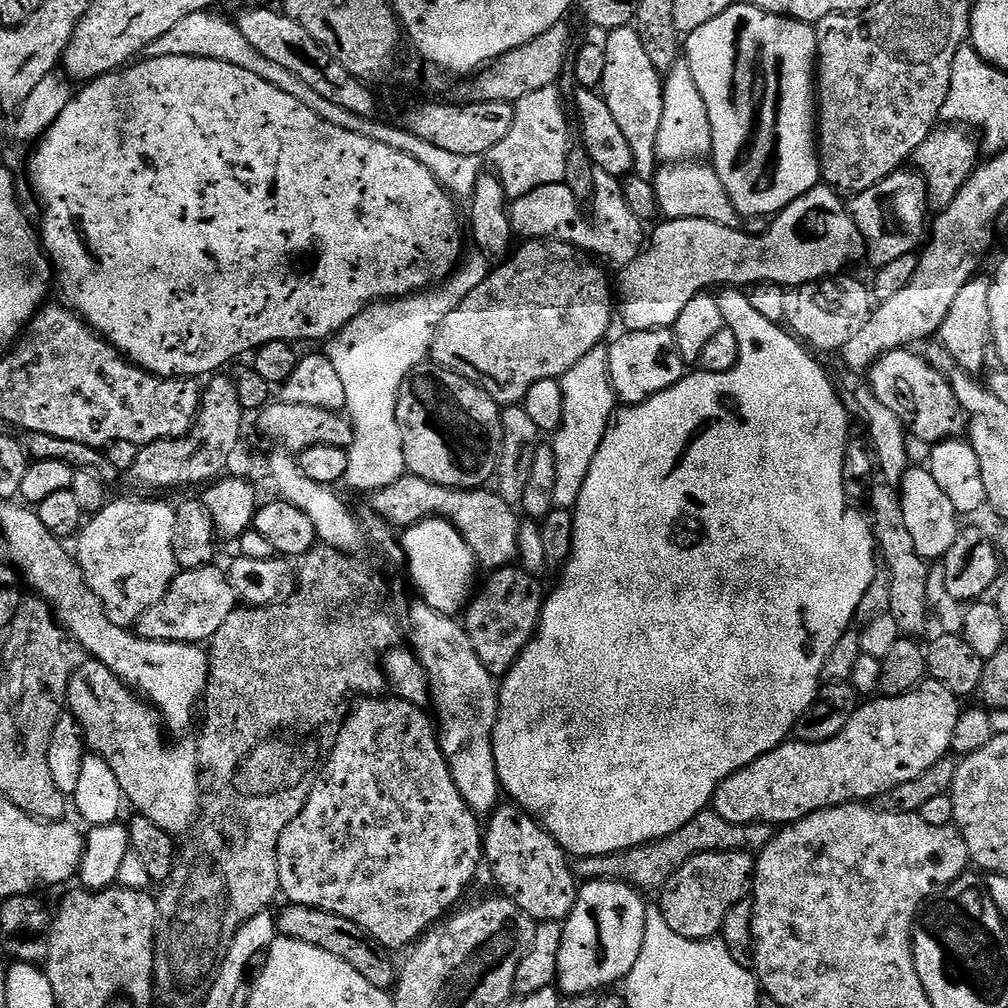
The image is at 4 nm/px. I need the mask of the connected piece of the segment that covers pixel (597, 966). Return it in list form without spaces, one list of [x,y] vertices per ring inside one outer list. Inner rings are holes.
[[[589,880],[577,891],[574,910],[563,921],[564,933],[562,946],[558,954],[558,988],[564,996],[587,996],[599,993],[599,988],[607,984],[619,985],[630,974],[646,934],[645,897],[628,884],[619,884],[617,880]]]

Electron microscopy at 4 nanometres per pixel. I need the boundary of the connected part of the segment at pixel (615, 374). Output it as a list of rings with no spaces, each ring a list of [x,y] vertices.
[[[667,328],[646,329],[641,332],[625,331],[624,336],[617,338],[613,344],[607,345],[608,361],[610,362],[610,374],[612,379],[612,389],[616,392],[617,401],[625,405],[641,404],[654,394],[674,386],[686,375],[686,365],[682,354],[678,354],[678,342],[674,342],[674,334]]]

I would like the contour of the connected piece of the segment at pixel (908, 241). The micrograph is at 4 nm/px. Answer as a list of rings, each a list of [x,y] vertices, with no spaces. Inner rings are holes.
[[[915,171],[891,172],[882,182],[870,186],[870,190],[855,193],[850,209],[864,239],[866,260],[872,263],[873,269],[894,262],[894,258],[902,258],[902,254],[916,252],[925,243],[924,212],[929,211],[928,191],[924,179]]]

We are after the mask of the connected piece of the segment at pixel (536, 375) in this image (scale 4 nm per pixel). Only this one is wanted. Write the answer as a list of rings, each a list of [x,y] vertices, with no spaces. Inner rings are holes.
[[[529,239],[527,242],[521,243],[520,249],[517,247],[503,261],[501,268],[492,268],[488,276],[474,290],[470,290],[470,294],[466,294],[464,301],[454,310],[450,310],[450,314],[446,314],[446,318],[442,318],[442,322],[436,327],[434,334],[434,342],[430,353],[431,359],[435,363],[440,364],[446,370],[450,370],[454,374],[462,374],[462,378],[466,378],[470,382],[474,382],[480,388],[486,389],[490,395],[501,406],[516,406],[526,398],[526,394],[530,390],[530,386],[534,386],[534,382],[542,382],[543,380],[559,380],[561,376],[565,376],[574,366],[578,366],[578,362],[582,362],[582,358],[586,358],[586,354],[590,354],[590,350],[601,347],[605,343],[604,335],[612,328],[612,316],[614,320],[614,288],[608,285],[608,276],[596,264],[591,264],[587,260],[587,255],[582,254],[581,250],[573,244],[567,244],[564,241],[546,240],[546,239]]]

